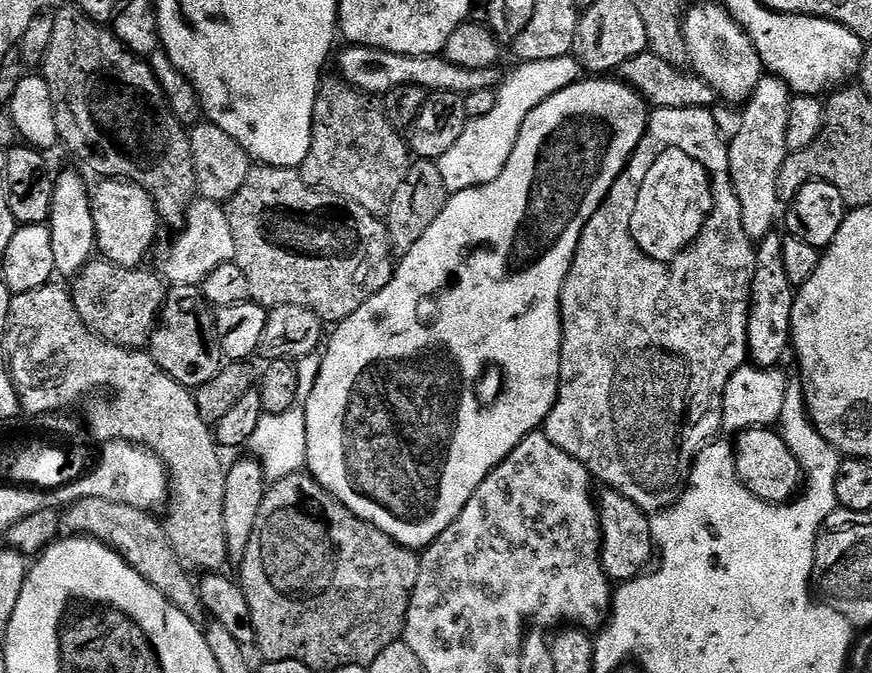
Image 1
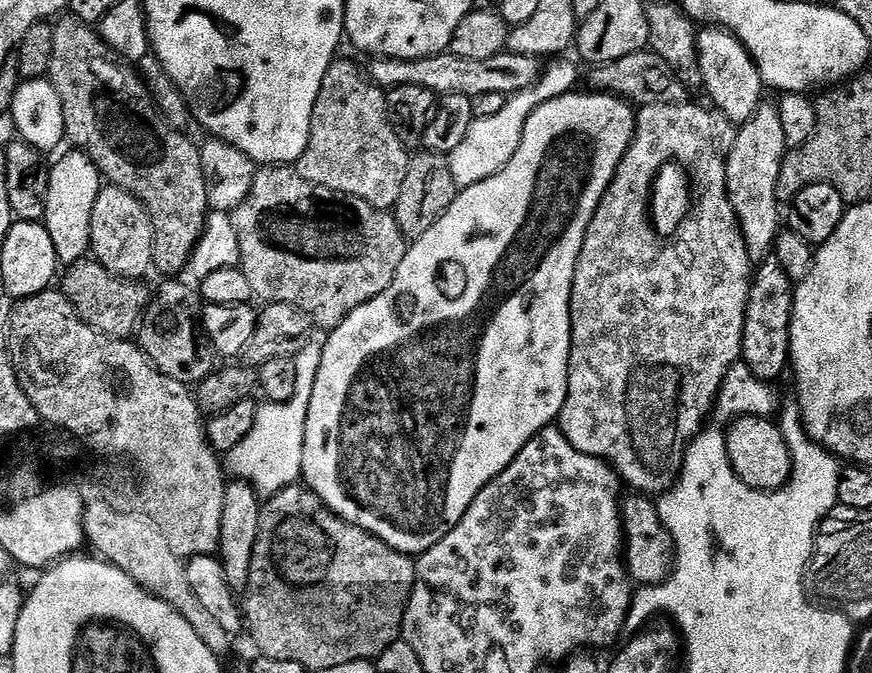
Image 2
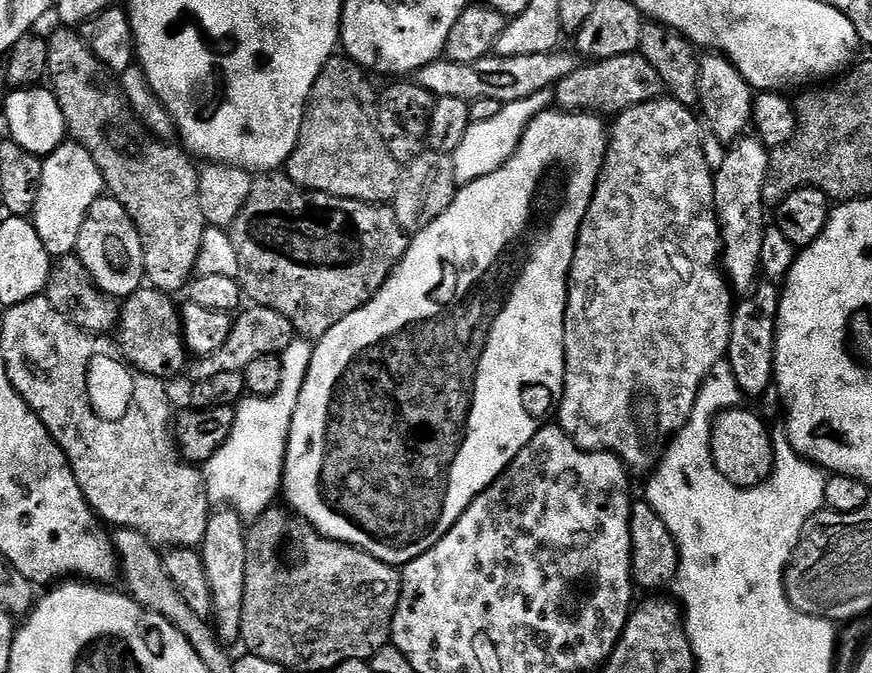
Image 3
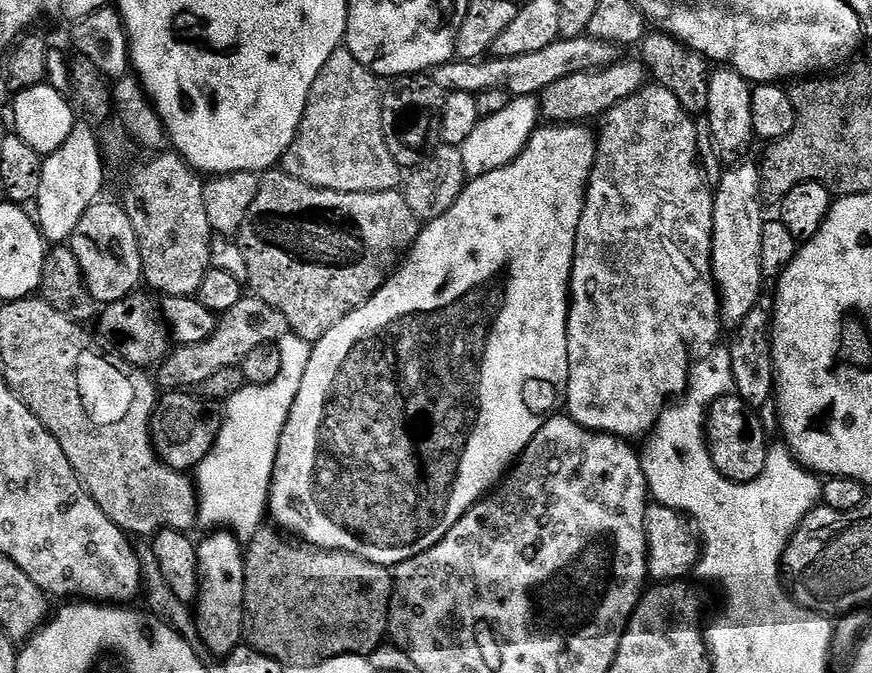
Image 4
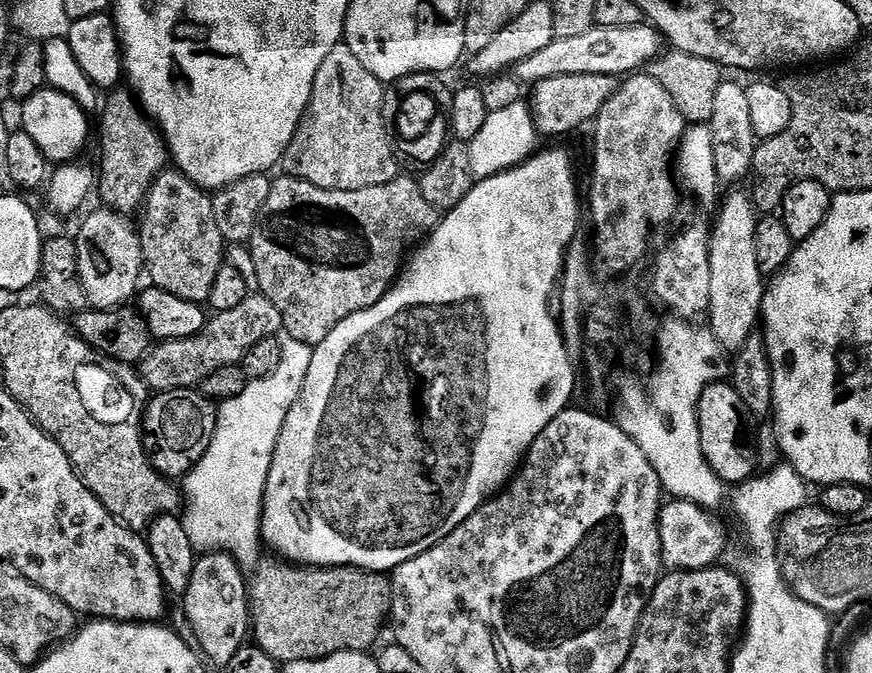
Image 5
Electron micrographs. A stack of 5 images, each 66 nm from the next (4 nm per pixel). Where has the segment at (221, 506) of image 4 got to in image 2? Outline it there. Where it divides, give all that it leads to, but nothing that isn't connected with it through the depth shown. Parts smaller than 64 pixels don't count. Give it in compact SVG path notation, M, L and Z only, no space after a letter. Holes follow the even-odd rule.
M304 398L289 400L287 404L265 403L257 411L256 421L246 438L234 451L227 453L235 475L248 481L261 497L278 494L297 483L302 476L302 450L304 449L304 418L308 414L308 401Z

